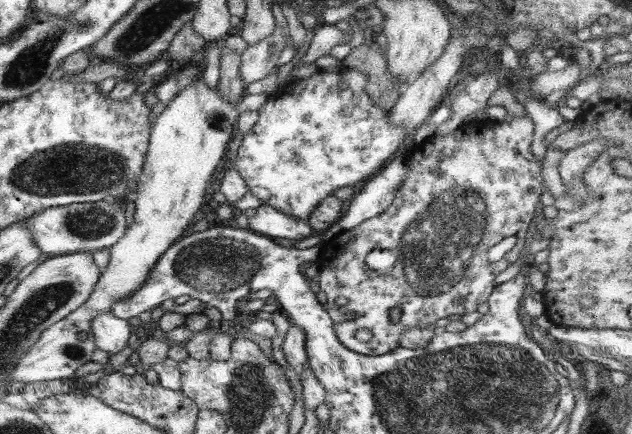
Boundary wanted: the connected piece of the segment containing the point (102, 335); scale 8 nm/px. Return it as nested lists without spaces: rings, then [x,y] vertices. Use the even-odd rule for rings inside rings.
[[[97,312],[93,316],[91,329],[96,347],[108,355],[123,350],[129,344],[131,334],[136,331],[128,320],[119,319],[111,312]]]

